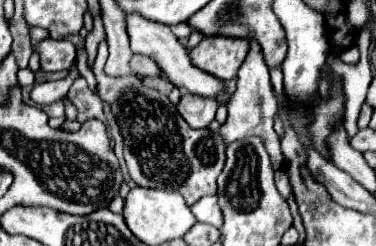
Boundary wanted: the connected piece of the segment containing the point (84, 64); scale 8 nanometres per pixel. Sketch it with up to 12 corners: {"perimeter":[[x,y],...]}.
{"perimeter":[[78,47],[78,71],[88,81],[92,93],[96,93],[96,77],[88,67],[86,47]]}

